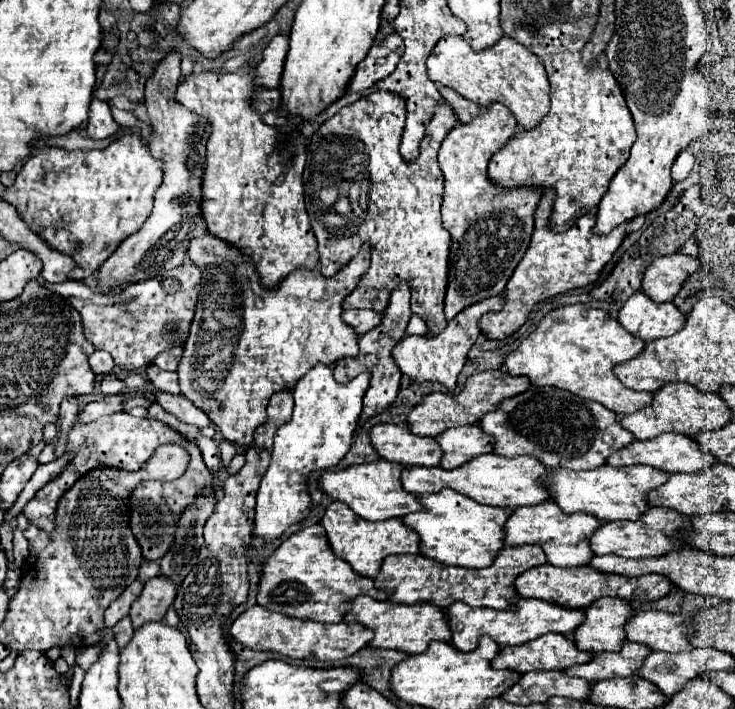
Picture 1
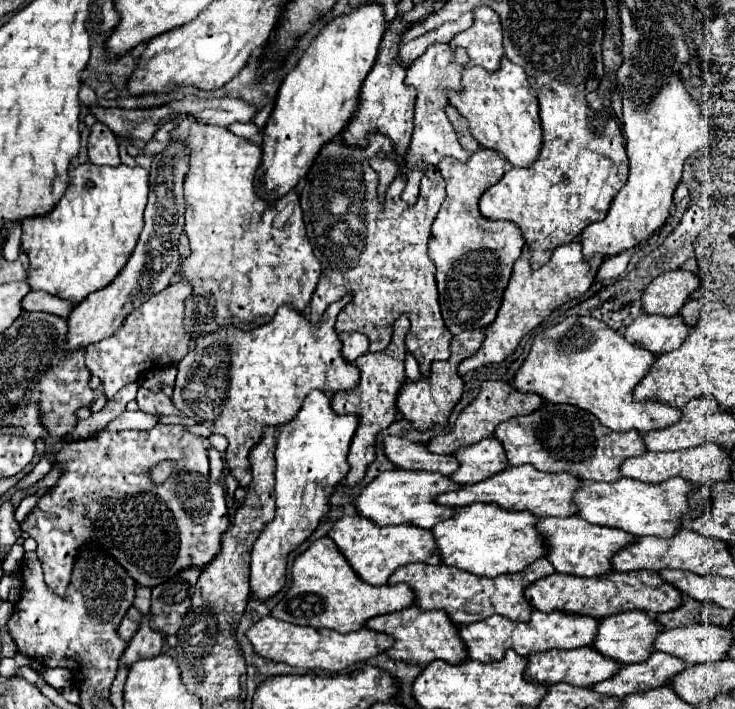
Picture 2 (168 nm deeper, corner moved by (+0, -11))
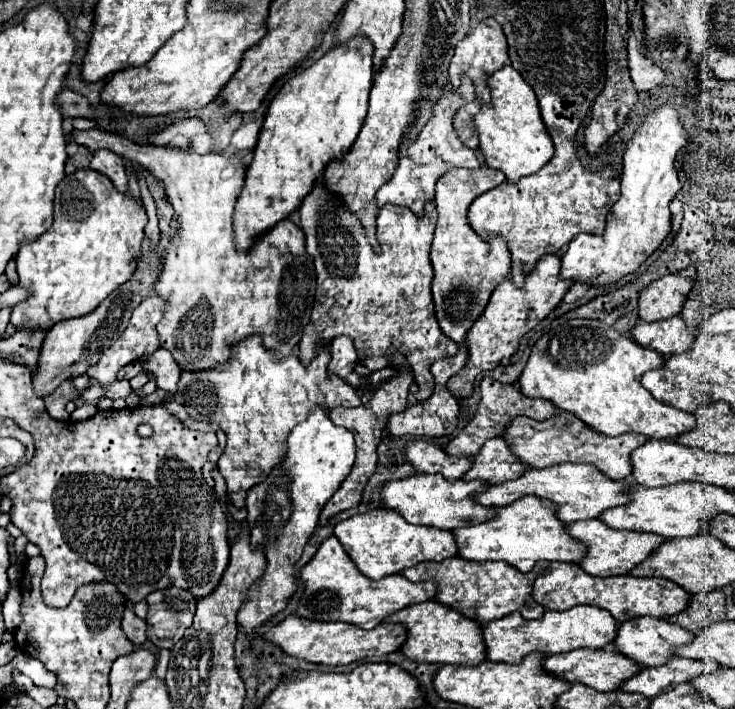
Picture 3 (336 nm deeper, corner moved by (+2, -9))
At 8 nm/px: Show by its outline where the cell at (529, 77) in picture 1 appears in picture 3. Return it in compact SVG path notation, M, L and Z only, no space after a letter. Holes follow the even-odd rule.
M510 64L494 72L488 78L488 86L492 90L492 102L480 104L480 110L472 116L470 124L478 134L486 164L502 170L510 182L516 182L522 176L538 172L552 158L554 146L542 122L534 90Z

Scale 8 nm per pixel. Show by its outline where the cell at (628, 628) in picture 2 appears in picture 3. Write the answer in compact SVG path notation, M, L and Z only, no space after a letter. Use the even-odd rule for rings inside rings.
M640 616L640 618L626 620L618 626L618 632L616 632L616 638L614 638L614 648L620 654L624 654L624 656L632 658L634 662L638 662L640 666L658 666L658 664L670 660L674 646L686 644L686 642L690 642L690 638L692 638L690 632L682 630L680 626L674 626L672 622L668 622L664 618Z

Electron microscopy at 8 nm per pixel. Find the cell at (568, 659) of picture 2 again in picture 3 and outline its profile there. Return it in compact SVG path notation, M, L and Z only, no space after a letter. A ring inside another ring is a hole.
M578 648L578 650L572 650L572 652L546 656L542 666L544 666L546 672L554 674L556 678L562 678L566 682L580 682L580 684L590 686L590 688L600 690L600 692L616 690L624 682L624 678L630 678L640 670L640 664L630 662L630 658L622 658L622 654L618 654L612 648L600 648L600 650Z

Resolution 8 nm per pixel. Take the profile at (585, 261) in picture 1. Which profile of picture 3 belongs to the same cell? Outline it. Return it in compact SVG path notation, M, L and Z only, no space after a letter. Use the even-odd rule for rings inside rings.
M546 254L546 258L540 258L534 272L530 272L530 276L526 276L526 282L522 288L516 288L510 276L504 278L504 282L500 282L496 286L496 290L482 314L482 320L478 320L474 324L474 328L470 328L470 334L466 336L468 362L458 374L454 374L448 380L448 390L456 398L472 396L474 378L480 372L496 368L496 364L502 358L510 358L518 350L520 338L562 302L564 294L570 290L572 284L574 284L574 280L564 280L560 276L560 256L558 254Z

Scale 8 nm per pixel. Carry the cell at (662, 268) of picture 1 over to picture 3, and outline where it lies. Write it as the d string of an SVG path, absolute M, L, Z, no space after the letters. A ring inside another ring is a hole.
M666 274L654 284L646 286L640 294L638 312L642 320L664 320L680 314L688 292L692 290L694 280L680 274Z

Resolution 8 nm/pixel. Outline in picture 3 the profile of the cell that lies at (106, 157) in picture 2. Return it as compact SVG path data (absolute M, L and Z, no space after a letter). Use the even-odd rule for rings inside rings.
M96 150L92 156L92 162L90 162L90 168L106 174L118 190L126 190L128 178L124 172L124 160L118 154L114 154L110 150Z

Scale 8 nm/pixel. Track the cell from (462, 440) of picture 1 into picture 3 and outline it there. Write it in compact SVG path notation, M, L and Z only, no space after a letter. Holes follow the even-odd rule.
M502 436L490 438L480 452L474 456L472 468L462 476L462 480L482 480L488 484L500 484L522 476L526 466L514 458L506 440Z

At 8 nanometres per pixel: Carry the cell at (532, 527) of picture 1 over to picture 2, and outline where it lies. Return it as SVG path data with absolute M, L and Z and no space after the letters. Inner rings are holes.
M578 516L542 518L538 522L538 530L542 532L546 540L546 546L548 546L546 558L552 562L554 570L562 574L576 574L576 576L604 576L612 572L614 570L612 556L636 540L636 536L624 530L588 524L586 520L580 520Z

